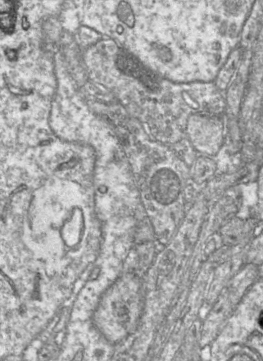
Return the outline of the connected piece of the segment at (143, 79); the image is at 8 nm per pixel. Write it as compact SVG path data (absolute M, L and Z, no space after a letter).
M103 38L82 53L82 59L88 74L88 81L109 89L133 117L138 119L155 140L161 143L176 143L187 138L186 126L190 115L202 114L223 116L226 109L224 91L219 90L214 82L175 83L147 69L135 56L126 51L117 42Z

